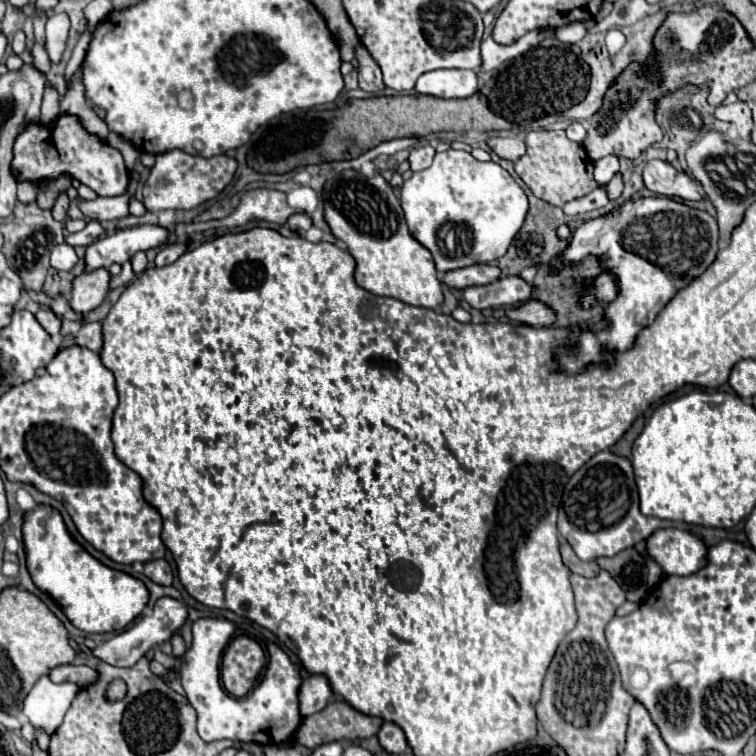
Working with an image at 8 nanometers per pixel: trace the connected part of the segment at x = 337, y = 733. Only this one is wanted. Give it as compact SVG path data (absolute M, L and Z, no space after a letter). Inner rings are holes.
M343 700L329 702L319 714L301 720L295 740L307 748L315 748L337 740L363 740L377 734L383 720L365 716Z

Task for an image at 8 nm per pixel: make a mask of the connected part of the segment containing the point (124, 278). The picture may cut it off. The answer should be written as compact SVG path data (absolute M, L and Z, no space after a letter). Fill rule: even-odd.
M125 262L125 264L123 264L123 270L121 270L121 274L113 278L113 282L111 282L111 288L113 288L113 286L119 286L119 284L127 284L129 280L133 280L133 276L135 276L135 274L133 274L131 262Z

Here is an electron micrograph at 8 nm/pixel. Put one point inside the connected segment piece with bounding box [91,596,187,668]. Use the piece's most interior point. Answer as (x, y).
(124, 649)

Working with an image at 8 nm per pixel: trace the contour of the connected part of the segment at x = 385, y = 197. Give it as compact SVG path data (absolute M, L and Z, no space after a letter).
M357 170L339 172L323 186L323 206L331 234L345 242L347 252L357 262L355 282L361 288L377 296L397 298L405 304L439 308L443 292L431 252L409 234L401 204L381 174L365 178Z

